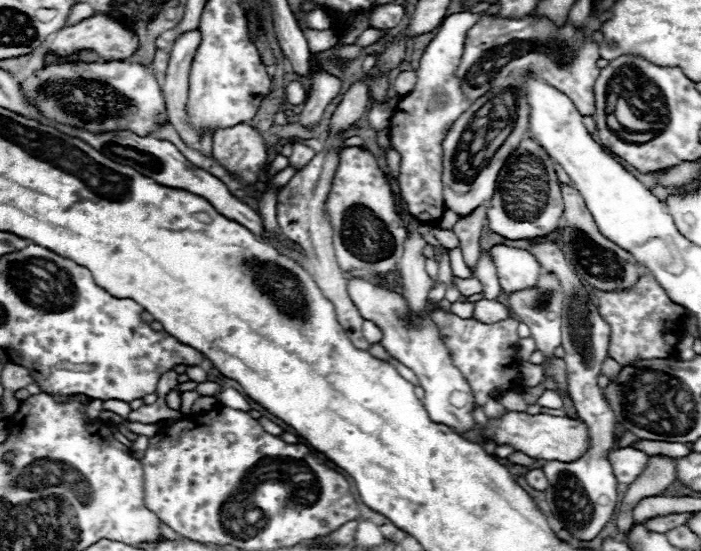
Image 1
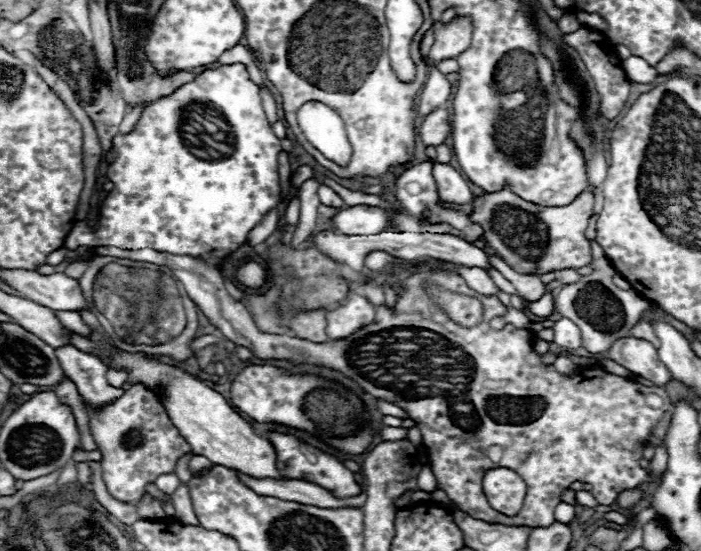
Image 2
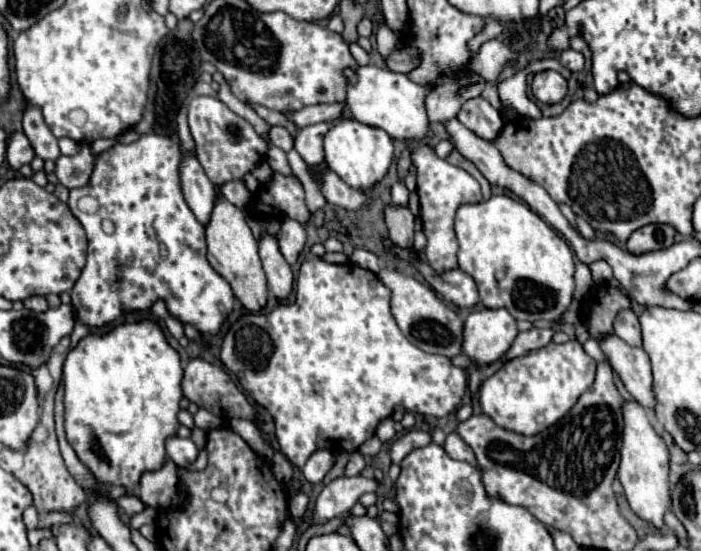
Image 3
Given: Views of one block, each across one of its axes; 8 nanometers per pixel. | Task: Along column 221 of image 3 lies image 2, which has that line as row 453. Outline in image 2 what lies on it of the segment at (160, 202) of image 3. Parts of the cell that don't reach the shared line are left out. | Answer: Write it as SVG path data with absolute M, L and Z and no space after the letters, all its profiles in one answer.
M278 430L266 432L264 436L270 440L270 444L274 444L276 460L278 460L278 472L282 472L284 478L306 480L306 482L318 484L320 488L330 488L330 492L334 492L334 496L358 496L362 492L360 484L354 480L354 474L336 456L330 456L330 454L314 448L312 444L304 444L296 436L282 434Z

